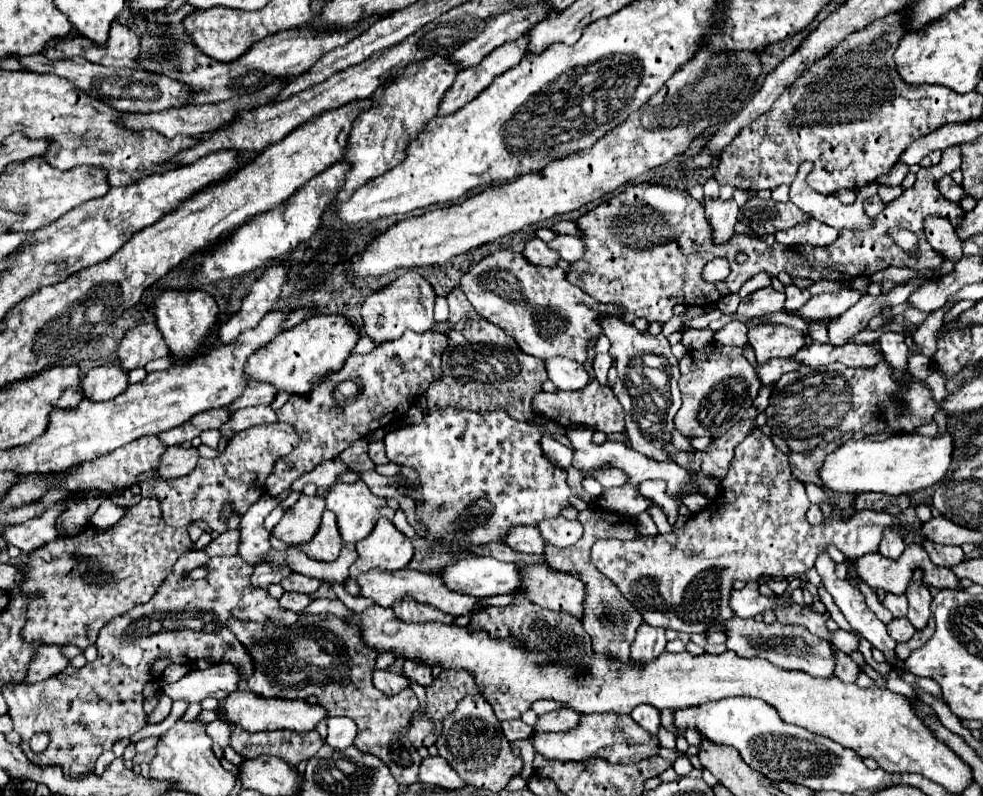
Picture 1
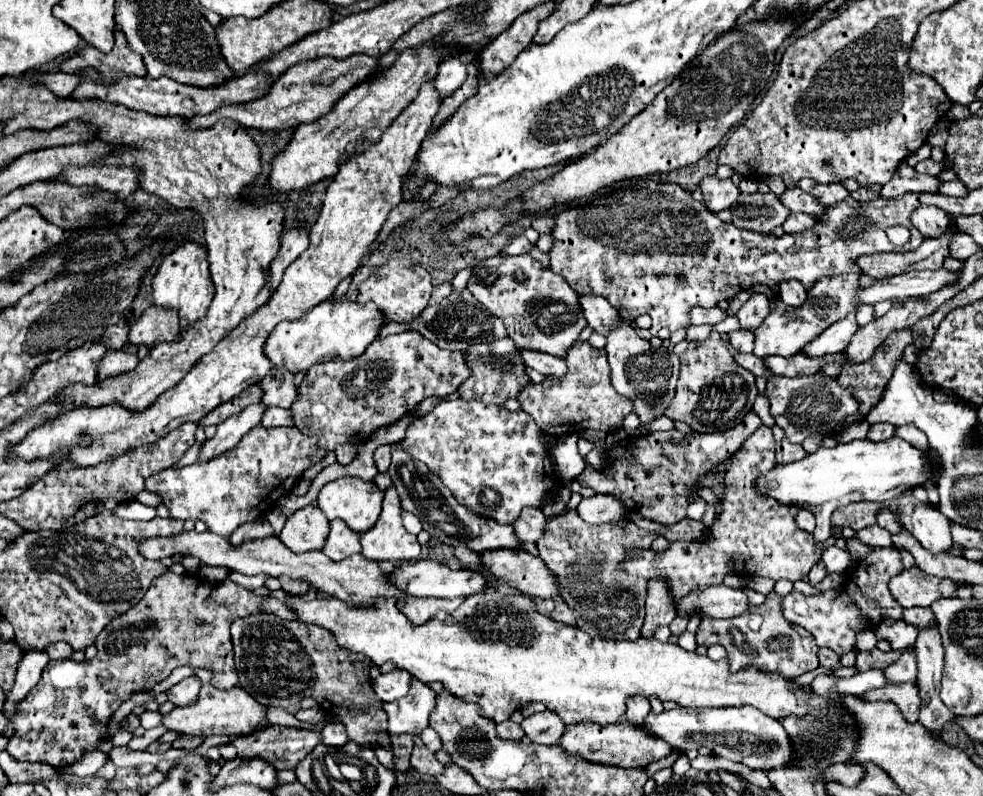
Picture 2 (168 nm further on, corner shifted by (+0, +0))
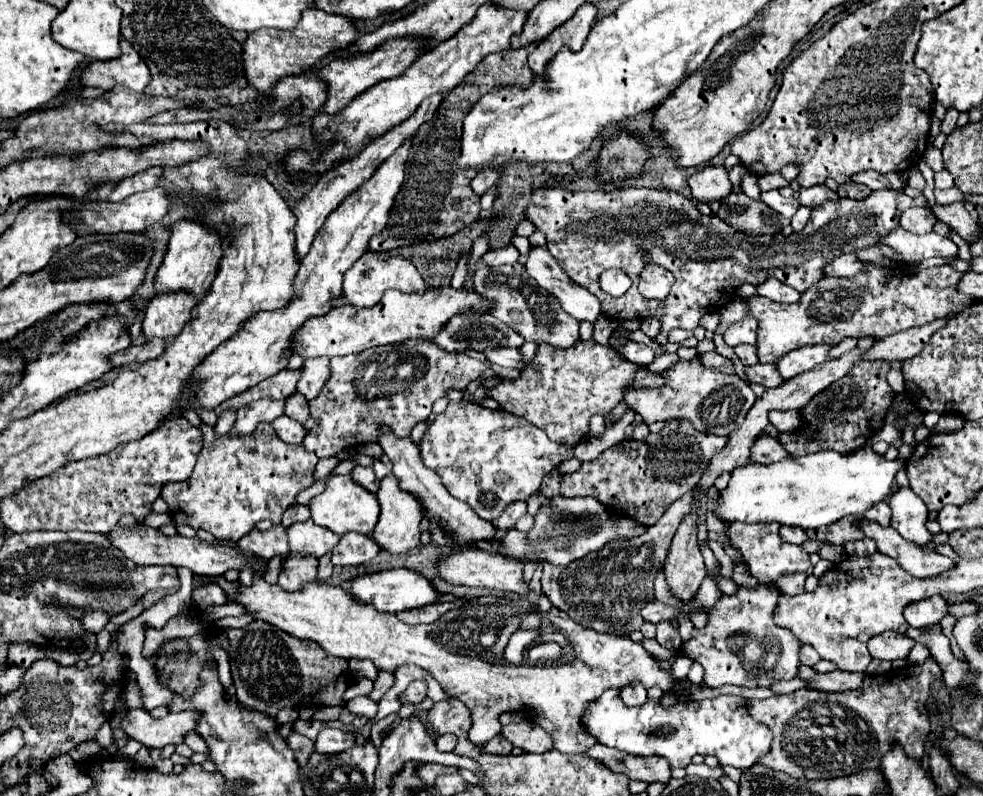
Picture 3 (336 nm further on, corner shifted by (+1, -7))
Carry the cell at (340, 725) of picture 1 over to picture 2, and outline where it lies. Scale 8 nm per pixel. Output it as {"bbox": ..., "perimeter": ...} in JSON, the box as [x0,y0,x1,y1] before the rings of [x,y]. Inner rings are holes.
{"bbox":[323,723,349,747],"perimeter":[[[327,723],[323,727],[323,743],[325,745],[333,745],[333,747],[341,747],[349,741],[347,737],[347,731],[345,731],[345,725],[341,723]]]}

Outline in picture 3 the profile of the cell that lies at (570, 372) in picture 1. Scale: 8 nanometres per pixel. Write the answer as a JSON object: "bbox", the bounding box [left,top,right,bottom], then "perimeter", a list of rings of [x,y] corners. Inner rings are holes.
{"bbox":[484,348,520,368],"perimeter":[[[486,348],[484,356],[488,358],[488,362],[504,366],[504,368],[516,368],[520,362],[520,350],[518,348]]]}

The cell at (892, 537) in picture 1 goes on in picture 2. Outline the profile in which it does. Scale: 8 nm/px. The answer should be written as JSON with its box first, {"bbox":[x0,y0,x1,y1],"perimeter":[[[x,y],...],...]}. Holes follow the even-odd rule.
{"bbox":[877,507,901,535],"perimeter":[[[883,507],[881,509],[881,513],[877,515],[877,525],[883,527],[883,529],[887,529],[891,535],[897,535],[901,531],[899,521],[897,521],[897,517],[893,515],[893,511],[889,507]]]}

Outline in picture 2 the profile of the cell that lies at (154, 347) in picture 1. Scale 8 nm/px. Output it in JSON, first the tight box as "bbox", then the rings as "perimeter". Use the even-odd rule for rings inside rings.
{"bbox":[129,307,181,347],"perimeter":[[[149,307],[141,319],[131,327],[129,331],[129,343],[135,347],[155,347],[165,341],[173,341],[179,335],[181,329],[177,329],[177,313]]]}

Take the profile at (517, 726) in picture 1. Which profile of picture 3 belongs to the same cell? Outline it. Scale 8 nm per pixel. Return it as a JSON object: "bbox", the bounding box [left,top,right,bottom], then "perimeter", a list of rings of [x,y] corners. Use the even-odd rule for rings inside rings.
{"bbox":[482,736,512,754],"perimeter":[[[494,736],[490,742],[486,742],[484,744],[484,748],[482,748],[484,752],[482,754],[510,754],[512,752],[512,746],[508,744],[508,740],[504,740],[502,736]]]}

